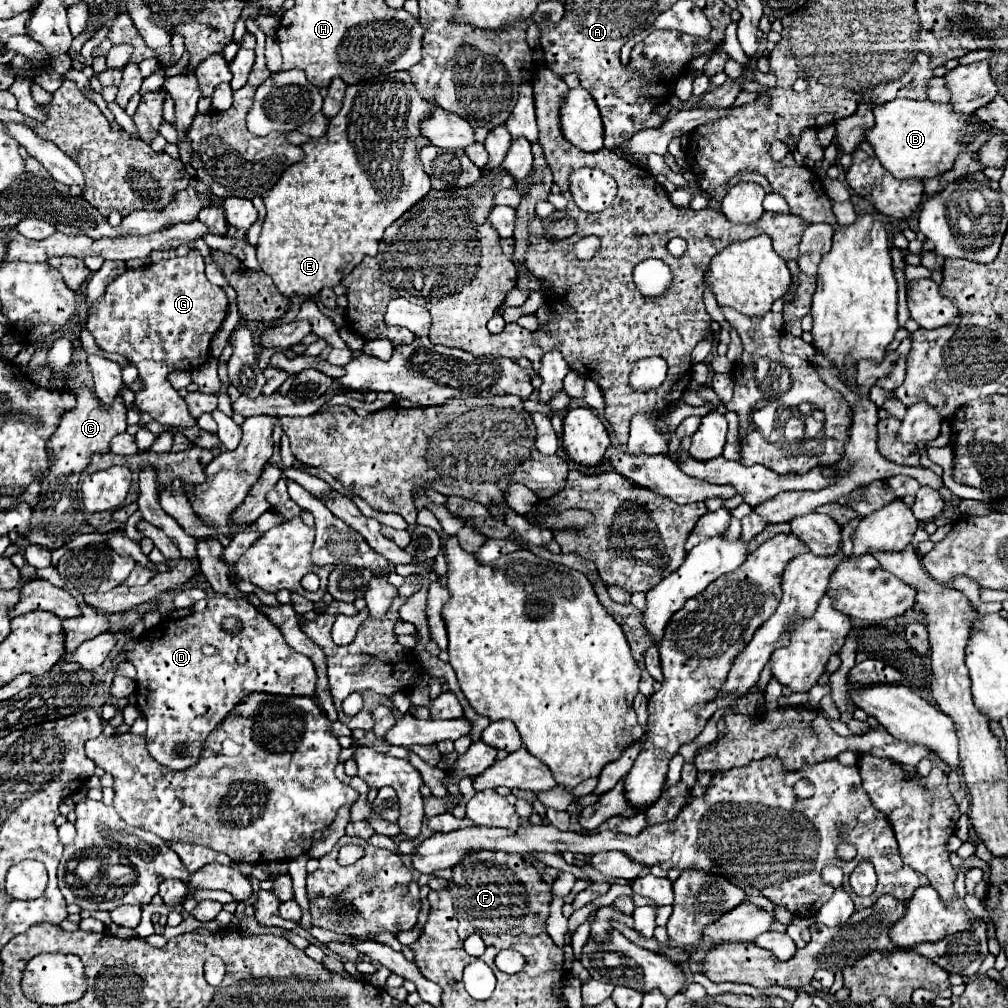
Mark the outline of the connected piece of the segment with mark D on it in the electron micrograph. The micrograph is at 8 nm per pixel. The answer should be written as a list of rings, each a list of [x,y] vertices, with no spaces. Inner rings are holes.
[[[224,595],[212,597],[208,601],[206,611],[202,613],[192,613],[184,619],[170,619],[168,623],[162,621],[158,623],[152,631],[142,635],[138,643],[128,649],[126,659],[136,665],[138,669],[138,707],[142,715],[148,721],[148,731],[146,731],[146,741],[148,741],[148,751],[150,755],[166,767],[172,769],[184,769],[196,763],[200,755],[200,747],[208,733],[228,715],[228,711],[240,703],[246,695],[254,691],[266,691],[266,693],[278,693],[278,695],[306,695],[310,697],[314,693],[316,685],[316,671],[312,661],[294,651],[282,637],[280,629],[270,623],[270,619],[254,609],[248,601],[244,599],[228,599]],[[234,617],[242,623],[242,629],[236,633],[230,633],[224,629],[224,619]],[[204,645],[214,645],[218,649],[218,655],[206,657],[202,653]],[[244,651],[248,657],[248,665],[238,665],[236,663],[236,653]]]

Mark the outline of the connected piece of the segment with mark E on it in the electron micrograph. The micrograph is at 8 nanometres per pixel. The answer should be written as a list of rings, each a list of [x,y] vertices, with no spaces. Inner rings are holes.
[[[396,73],[392,79],[380,77],[380,89],[378,91],[366,89],[362,83],[350,85],[346,89],[346,93],[344,93],[344,103],[342,103],[340,113],[334,119],[330,119],[330,123],[328,123],[328,131],[318,139],[308,139],[306,143],[302,143],[302,151],[306,153],[304,161],[290,165],[282,173],[278,183],[264,195],[266,223],[262,227],[262,233],[260,233],[260,239],[258,239],[258,245],[256,245],[256,257],[258,257],[258,263],[260,263],[262,271],[272,277],[274,285],[278,287],[278,291],[282,295],[286,295],[286,297],[292,297],[292,295],[316,295],[322,287],[336,287],[362,261],[364,255],[376,255],[378,253],[378,243],[382,241],[384,231],[396,219],[400,219],[412,205],[416,205],[424,195],[430,193],[430,179],[428,179],[428,175],[424,171],[424,165],[420,163],[420,149],[430,145],[430,141],[422,135],[420,123],[422,123],[422,119],[426,119],[430,115],[432,107],[436,107],[436,103],[432,99],[424,99],[422,95],[418,95],[418,89],[416,89],[414,83],[410,83],[410,87],[408,87],[408,79],[402,73]],[[342,115],[348,115],[348,121],[344,121]]]

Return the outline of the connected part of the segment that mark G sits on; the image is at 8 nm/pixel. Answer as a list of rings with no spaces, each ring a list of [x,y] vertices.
[[[190,249],[184,257],[162,259],[140,271],[124,271],[116,277],[108,285],[104,299],[96,303],[86,329],[98,347],[108,353],[120,353],[138,367],[142,381],[142,389],[136,391],[138,409],[150,413],[162,425],[188,429],[196,425],[196,419],[166,377],[170,371],[192,371],[208,361],[210,341],[220,329],[226,309],[224,291],[204,275],[204,257],[198,249]]]

